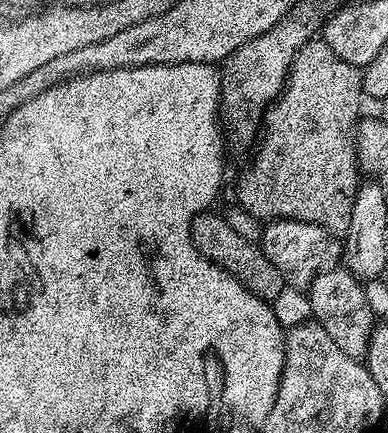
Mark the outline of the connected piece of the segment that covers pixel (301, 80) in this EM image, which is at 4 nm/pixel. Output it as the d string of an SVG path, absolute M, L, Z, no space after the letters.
M310 39L298 51L285 78L285 88L263 114L263 132L259 137L261 146L249 170L237 181L236 204L240 208L258 219L306 221L334 235L343 235L347 231L359 184L355 130L362 116L362 76L358 66L339 59L324 39Z

